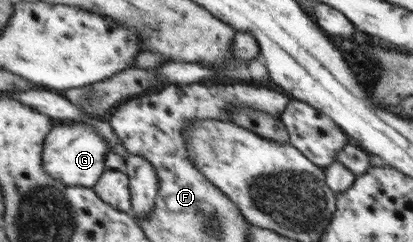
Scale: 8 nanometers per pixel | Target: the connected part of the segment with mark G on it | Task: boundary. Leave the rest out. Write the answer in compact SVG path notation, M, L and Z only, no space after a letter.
M80 123L61 124L47 135L43 149L43 165L47 172L65 184L71 186L94 187L107 169L107 154L111 146L107 140L86 125Z

